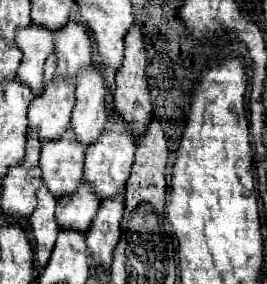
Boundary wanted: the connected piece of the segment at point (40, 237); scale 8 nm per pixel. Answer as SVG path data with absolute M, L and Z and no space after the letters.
M41 184L37 190L37 208L29 218L29 226L35 236L35 256L39 266L45 266L49 262L59 234L59 226L55 222L55 206L57 198L47 190L45 184Z

